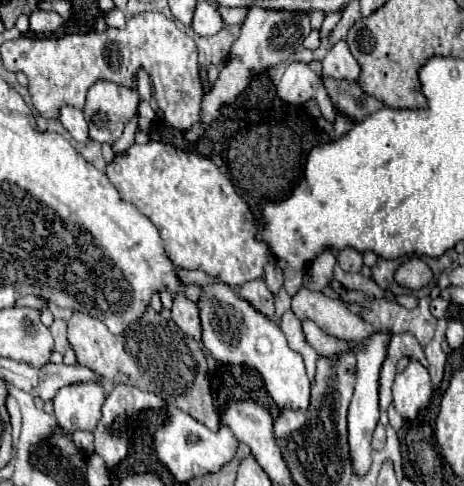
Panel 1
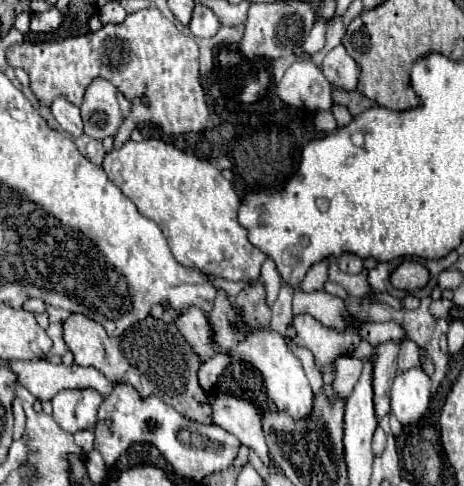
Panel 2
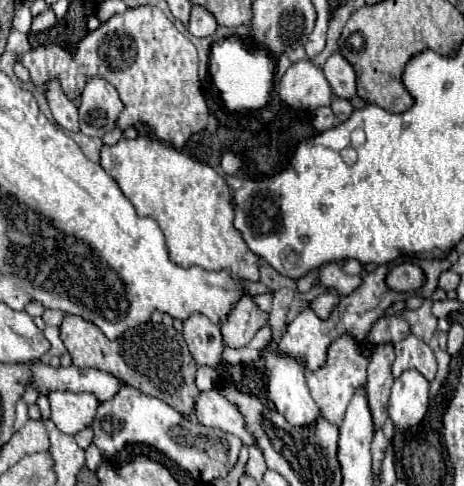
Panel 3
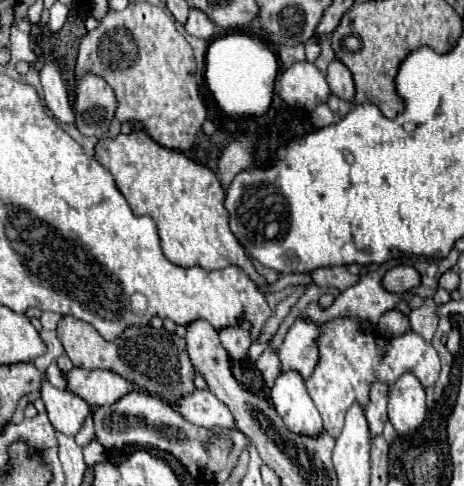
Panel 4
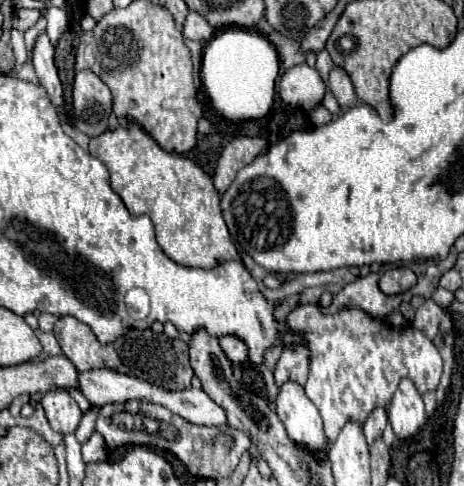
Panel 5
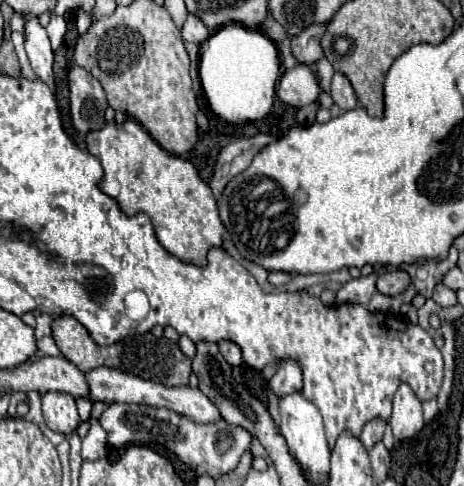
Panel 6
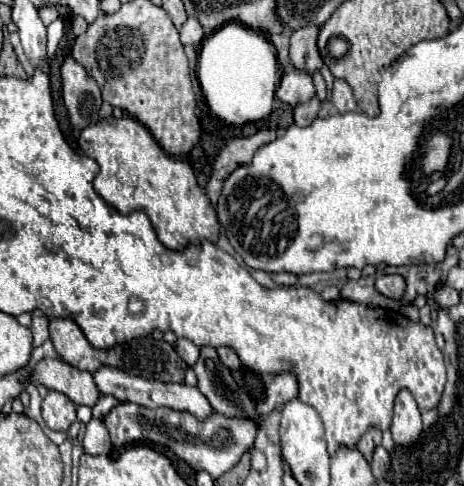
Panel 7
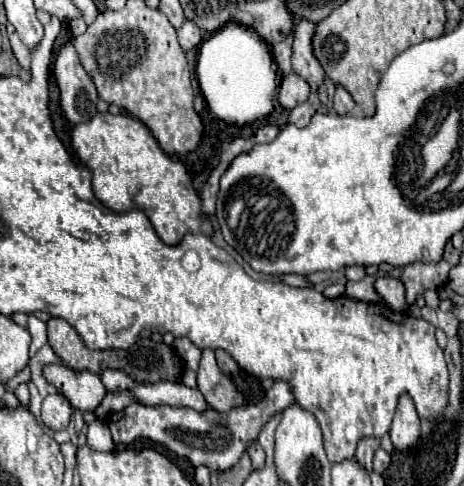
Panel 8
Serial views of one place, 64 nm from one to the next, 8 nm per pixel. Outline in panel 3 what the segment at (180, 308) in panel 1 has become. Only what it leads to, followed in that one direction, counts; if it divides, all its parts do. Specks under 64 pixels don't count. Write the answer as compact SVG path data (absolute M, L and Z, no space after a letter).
M192 314L184 320L182 336L198 366L218 366L222 354L220 326L210 322L204 314Z

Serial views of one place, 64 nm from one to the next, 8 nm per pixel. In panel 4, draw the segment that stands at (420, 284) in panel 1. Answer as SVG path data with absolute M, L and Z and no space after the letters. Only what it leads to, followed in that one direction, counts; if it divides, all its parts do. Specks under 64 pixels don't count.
M398 264L394 268L390 268L382 280L384 288L388 288L390 292L408 292L416 286L420 286L420 274L416 268L406 266L406 264Z

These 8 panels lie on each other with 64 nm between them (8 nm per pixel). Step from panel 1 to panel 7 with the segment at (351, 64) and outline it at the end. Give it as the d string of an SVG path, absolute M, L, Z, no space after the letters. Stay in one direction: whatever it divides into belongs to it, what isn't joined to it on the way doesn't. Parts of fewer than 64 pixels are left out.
M336 78L334 88L332 88L332 102L338 108L338 112L350 112L356 110L356 100L352 94L352 88L348 86L346 80Z

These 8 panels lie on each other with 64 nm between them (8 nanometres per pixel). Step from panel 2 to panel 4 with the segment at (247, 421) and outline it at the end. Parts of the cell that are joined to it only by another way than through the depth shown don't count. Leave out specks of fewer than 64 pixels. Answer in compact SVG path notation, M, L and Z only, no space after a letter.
M194 390L190 396L184 396L184 400L180 400L178 412L196 426L236 430L232 412L210 390Z

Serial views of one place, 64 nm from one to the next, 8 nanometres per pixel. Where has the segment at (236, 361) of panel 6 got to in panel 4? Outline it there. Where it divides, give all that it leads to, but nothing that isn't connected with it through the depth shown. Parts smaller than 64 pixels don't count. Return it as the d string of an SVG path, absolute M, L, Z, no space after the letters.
M240 320L234 326L222 328L220 330L220 342L224 344L224 348L228 350L232 360L244 360L246 352L250 348L250 322L248 320Z

